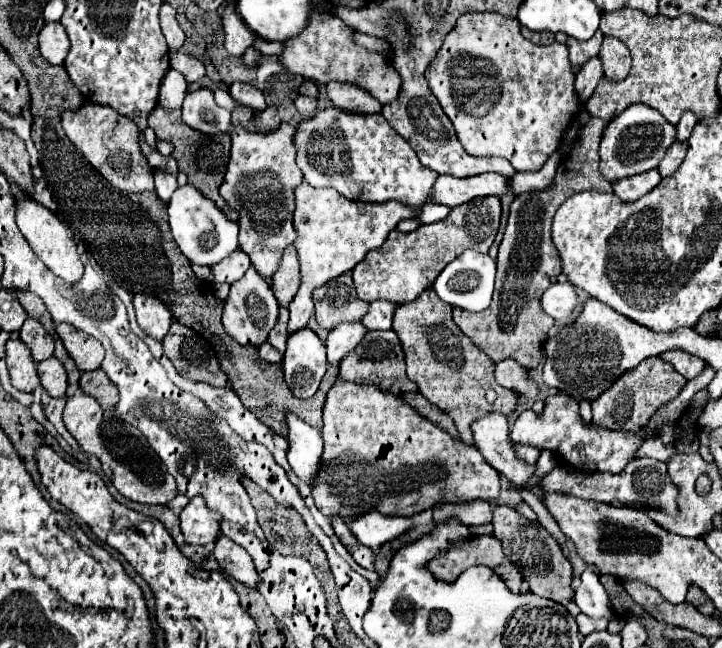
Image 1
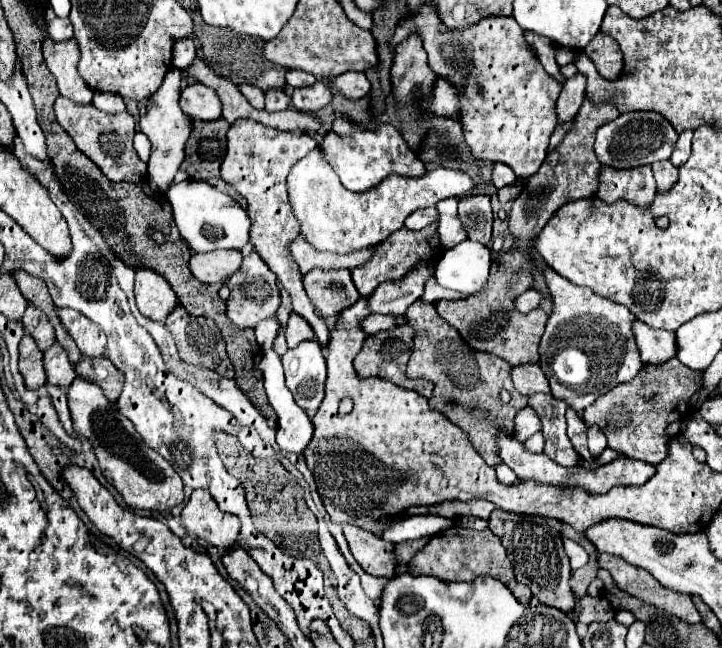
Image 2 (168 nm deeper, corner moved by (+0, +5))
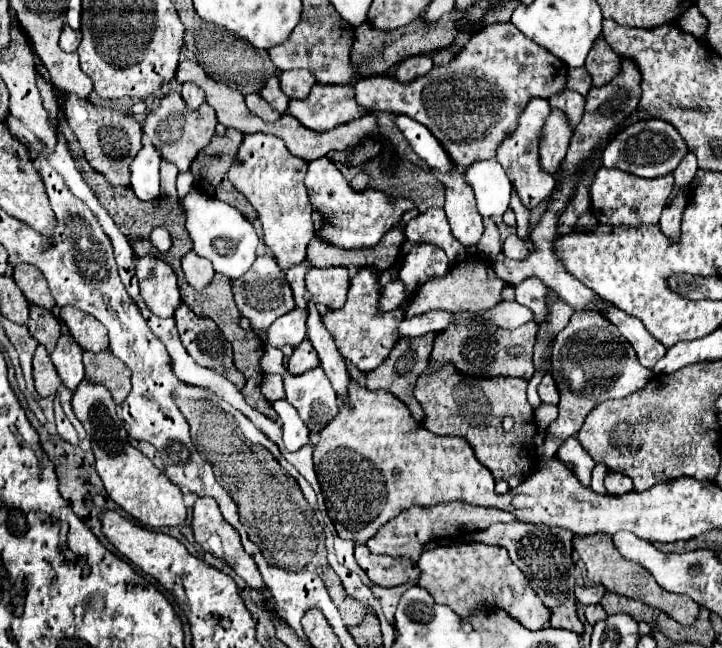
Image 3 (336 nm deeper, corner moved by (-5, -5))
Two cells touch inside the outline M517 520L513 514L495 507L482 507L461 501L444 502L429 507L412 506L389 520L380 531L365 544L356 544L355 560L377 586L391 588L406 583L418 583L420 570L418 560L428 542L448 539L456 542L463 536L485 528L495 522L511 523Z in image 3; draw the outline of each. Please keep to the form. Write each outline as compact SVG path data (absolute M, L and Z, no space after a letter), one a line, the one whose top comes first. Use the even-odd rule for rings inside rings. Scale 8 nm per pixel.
M461 501L444 502L429 507L412 506L389 520L389 523L385 523L384 527L381 527L380 531L373 536L373 539L367 540L364 545L373 554L406 558L410 563L418 563L421 553L424 552L425 544L428 542L439 542L442 539L456 542L457 539L462 539L467 534L489 528L495 522L511 523L514 520L517 520L517 517L505 510L475 506Z
M356 544L355 560L377 586L391 588L406 583L418 583L420 570L418 563L410 563L406 558L393 558L373 554L364 544Z

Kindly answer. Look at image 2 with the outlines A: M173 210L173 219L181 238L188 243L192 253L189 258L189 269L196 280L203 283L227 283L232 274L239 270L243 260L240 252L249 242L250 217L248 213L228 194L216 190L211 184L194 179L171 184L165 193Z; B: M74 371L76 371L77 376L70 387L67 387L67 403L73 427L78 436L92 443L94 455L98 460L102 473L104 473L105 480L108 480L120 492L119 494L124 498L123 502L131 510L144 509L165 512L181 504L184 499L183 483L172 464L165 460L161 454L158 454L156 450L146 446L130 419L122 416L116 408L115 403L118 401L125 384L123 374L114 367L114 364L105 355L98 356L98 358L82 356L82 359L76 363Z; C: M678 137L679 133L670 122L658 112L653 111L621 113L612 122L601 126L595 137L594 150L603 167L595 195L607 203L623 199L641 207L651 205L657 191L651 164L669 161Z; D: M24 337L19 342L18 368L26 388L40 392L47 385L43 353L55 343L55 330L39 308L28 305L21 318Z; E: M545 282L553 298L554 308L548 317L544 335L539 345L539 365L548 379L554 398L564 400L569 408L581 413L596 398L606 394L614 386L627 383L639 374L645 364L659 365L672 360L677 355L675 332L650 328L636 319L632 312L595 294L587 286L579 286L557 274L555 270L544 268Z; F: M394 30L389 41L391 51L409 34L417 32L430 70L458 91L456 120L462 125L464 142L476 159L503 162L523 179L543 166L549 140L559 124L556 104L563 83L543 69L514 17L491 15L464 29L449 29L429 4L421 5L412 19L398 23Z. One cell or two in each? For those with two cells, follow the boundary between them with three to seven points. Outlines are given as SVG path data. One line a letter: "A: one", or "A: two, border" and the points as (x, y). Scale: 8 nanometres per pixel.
A: two, border (239, 251), (235, 248), (218, 248), (192, 254)
B: two, border (77, 375), (93, 381), (105, 397), (114, 403)
C: two, border (650, 165), (639, 165), (630, 168), (603, 166)
D: two, border (25, 333), (33, 339), (35, 345), (42, 353)
E: two, border (635, 318), (632, 321), (631, 330), (643, 364)
F: one

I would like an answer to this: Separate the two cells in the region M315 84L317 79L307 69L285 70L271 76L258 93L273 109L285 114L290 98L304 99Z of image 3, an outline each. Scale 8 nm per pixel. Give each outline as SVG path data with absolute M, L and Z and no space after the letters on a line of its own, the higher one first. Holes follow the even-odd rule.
M294 69L278 72L282 92L290 98L304 99L311 88L318 84L312 72L307 69Z
M278 74L271 76L258 93L277 112L286 113L290 99L282 92Z

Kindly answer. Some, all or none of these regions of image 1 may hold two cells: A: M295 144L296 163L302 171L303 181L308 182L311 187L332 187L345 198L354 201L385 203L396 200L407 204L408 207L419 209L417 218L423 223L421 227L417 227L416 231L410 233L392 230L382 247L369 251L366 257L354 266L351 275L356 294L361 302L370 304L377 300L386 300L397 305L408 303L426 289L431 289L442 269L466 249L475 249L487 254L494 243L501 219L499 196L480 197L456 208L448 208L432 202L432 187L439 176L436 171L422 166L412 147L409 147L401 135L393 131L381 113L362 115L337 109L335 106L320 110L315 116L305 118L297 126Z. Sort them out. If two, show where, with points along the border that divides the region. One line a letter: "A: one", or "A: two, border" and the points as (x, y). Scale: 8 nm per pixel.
A: two, border (451, 208), (446, 218), (423, 224)

